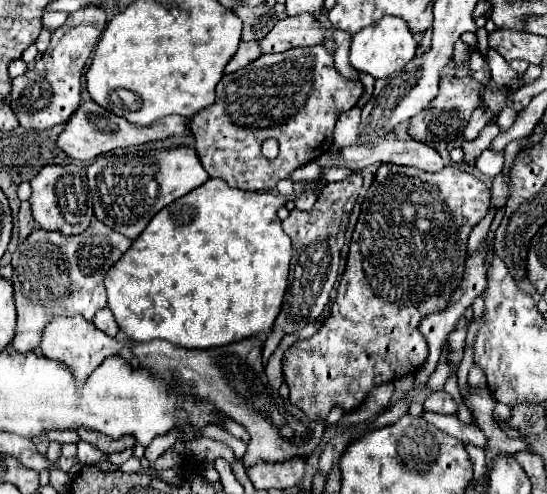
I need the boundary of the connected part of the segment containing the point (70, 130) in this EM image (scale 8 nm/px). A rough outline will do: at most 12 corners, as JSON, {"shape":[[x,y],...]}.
{"shape":[[86,101],[56,143],[72,159],[94,161],[126,149],[186,135],[170,115],[132,125]]}

